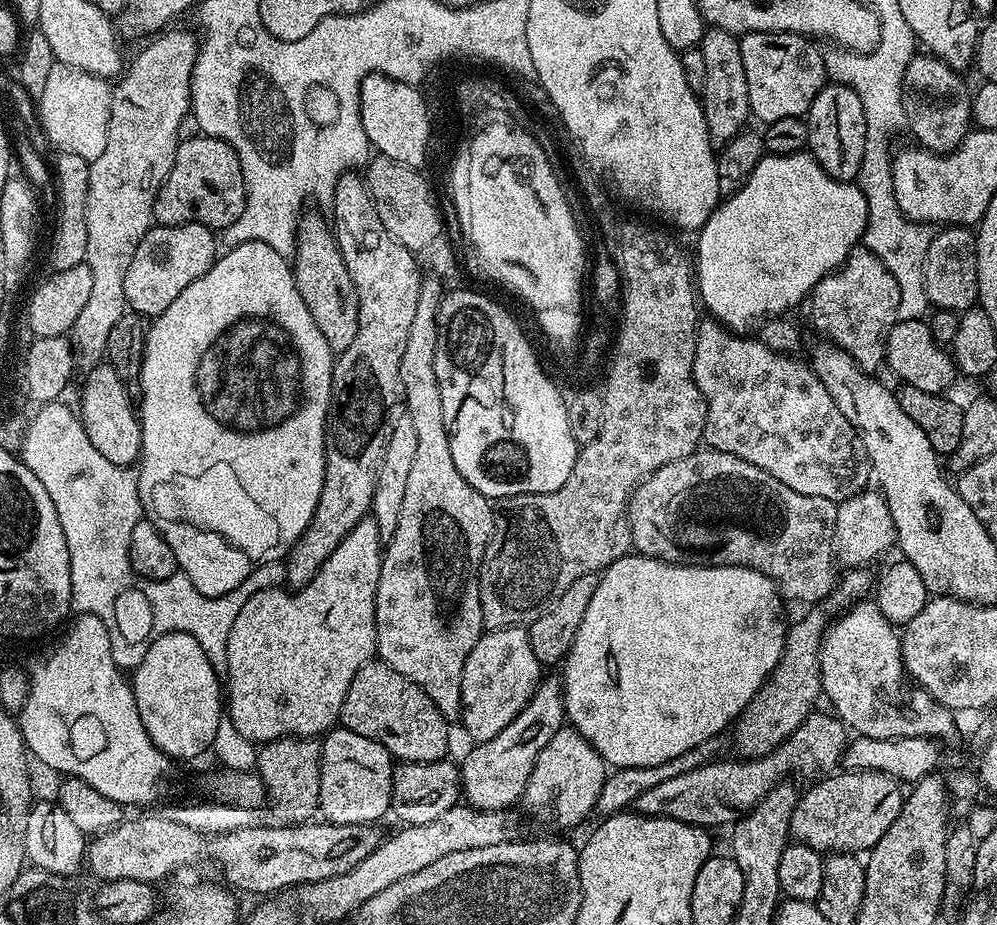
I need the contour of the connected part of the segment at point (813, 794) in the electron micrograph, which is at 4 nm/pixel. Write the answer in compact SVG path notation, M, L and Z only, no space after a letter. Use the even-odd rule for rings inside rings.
M840 770L835 774L825 775L821 780L824 781L814 785L809 792L805 791L797 800L796 809L792 811L792 827L790 829L790 836L793 841L812 847L813 850L821 854L867 853L898 818L906 797L905 789L900 789L903 788L901 781L887 776L885 772Z

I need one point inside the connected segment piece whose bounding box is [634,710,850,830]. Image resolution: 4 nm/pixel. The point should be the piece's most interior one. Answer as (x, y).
(715, 793)

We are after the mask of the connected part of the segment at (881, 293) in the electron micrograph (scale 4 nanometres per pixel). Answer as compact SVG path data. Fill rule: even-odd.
M857 247L832 273L823 276L812 289L812 324L825 332L831 343L838 345L865 372L872 374L885 363L884 351L890 330L898 322L900 291L894 274L867 248Z

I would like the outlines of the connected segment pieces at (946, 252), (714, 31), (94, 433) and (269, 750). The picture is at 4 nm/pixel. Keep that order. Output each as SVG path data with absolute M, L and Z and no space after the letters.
M944 226L933 235L924 259L924 289L929 305L945 312L961 313L977 303L978 258L976 237L968 226Z
M708 28L700 39L699 48L706 58L706 78L702 89L702 103L706 130L713 145L723 146L740 132L750 120L750 90L746 90L746 66L742 66L739 39L721 28Z
M100 362L84 380L84 389L80 392L78 419L83 424L88 440L102 454L102 458L114 462L114 466L127 468L140 459L140 422L134 400L128 397L128 388L124 380L110 365Z
M285 736L282 740L271 740L268 744L263 745L256 753L255 771L260 773L260 780L265 786L267 799L270 804L276 807L277 821L283 822L285 825L302 824L311 821L317 815L320 806L320 740L316 738L305 738L303 736Z

